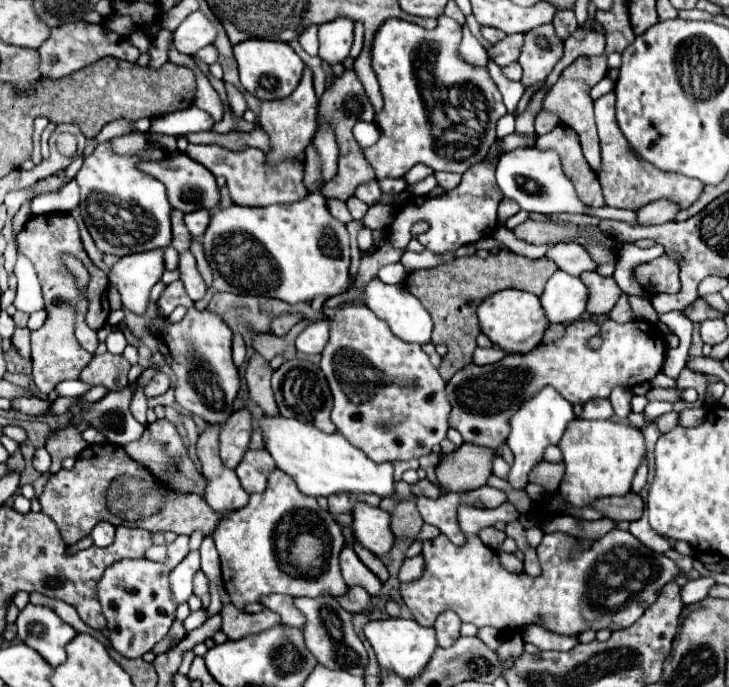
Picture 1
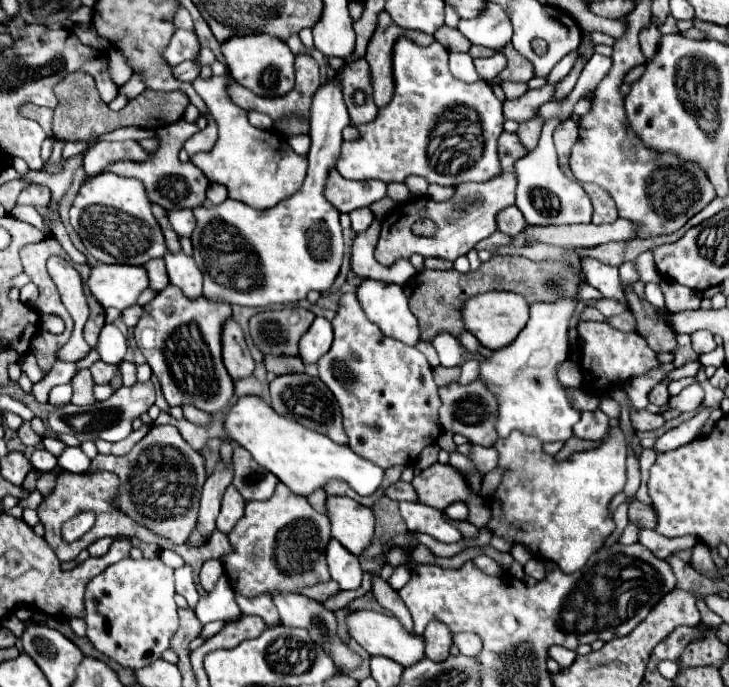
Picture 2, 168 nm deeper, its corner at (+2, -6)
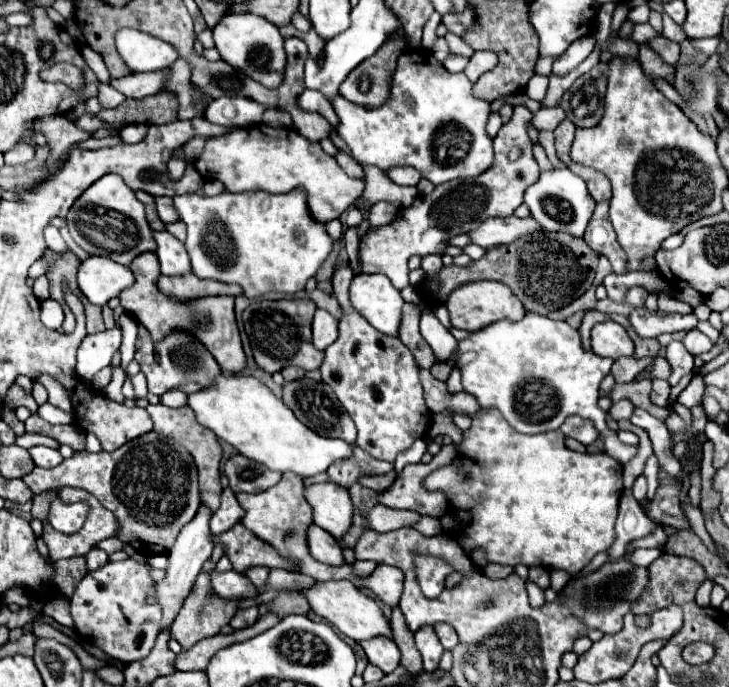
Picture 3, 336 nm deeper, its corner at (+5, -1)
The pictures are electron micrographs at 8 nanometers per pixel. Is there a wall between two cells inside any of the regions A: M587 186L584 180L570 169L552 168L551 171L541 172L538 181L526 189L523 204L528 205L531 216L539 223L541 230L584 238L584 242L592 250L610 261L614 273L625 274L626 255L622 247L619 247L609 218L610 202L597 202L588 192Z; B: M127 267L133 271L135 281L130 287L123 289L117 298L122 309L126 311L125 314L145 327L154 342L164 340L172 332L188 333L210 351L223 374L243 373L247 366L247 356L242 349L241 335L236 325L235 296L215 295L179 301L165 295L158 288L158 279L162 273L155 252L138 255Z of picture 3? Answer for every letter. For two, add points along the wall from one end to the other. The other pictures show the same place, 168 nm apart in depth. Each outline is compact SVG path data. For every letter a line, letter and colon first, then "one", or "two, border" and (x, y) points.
A: two, border (596, 201), (589, 219), (583, 237)
B: one

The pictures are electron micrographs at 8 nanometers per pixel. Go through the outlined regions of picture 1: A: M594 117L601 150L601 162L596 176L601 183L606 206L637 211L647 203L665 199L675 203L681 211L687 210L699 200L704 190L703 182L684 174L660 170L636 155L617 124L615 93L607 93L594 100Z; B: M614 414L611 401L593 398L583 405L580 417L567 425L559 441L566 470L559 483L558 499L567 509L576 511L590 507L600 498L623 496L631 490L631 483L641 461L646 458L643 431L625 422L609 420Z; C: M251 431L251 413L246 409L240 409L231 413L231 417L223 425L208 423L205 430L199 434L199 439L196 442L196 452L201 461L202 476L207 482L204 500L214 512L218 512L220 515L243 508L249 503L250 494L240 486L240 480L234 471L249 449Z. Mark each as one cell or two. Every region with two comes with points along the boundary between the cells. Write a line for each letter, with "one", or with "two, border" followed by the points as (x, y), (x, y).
A: one
B: two, border (580, 417), (594, 419), (608, 420)
C: two, border (220, 425), (217, 436), (218, 457), (226, 467), (234, 470)

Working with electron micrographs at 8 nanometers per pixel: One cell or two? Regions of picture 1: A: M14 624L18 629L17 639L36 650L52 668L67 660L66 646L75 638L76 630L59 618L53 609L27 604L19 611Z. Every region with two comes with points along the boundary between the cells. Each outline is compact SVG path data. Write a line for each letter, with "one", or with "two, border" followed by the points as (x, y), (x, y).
A: one

